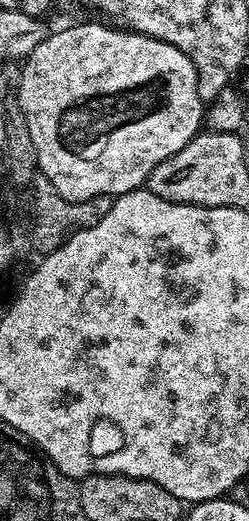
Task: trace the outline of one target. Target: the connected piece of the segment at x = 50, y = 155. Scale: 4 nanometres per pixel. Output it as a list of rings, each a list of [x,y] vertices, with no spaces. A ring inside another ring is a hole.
[[[89,21],[86,25],[69,25],[58,33],[50,32],[38,43],[35,51],[31,51],[29,56],[24,58],[21,65],[21,82],[17,98],[27,119],[27,131],[31,131],[31,143],[35,143],[37,167],[40,176],[47,178],[55,187],[55,191],[63,195],[65,201],[113,197],[142,188],[149,180],[149,172],[159,163],[163,163],[163,159],[175,155],[175,151],[179,151],[191,138],[197,136],[203,125],[203,102],[197,90],[197,72],[191,59],[187,59],[183,51],[171,47],[165,41],[147,37],[143,33],[126,31],[121,27],[105,25],[96,25],[95,22]]]

